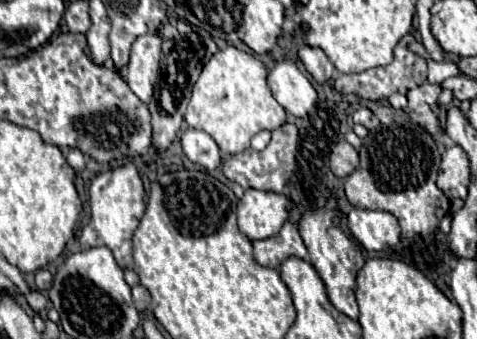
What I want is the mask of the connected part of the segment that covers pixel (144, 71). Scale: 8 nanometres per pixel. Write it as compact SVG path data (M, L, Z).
M141 35L133 43L131 59L127 65L127 85L143 103L149 103L153 95L153 85L161 77L160 57L159 35Z

